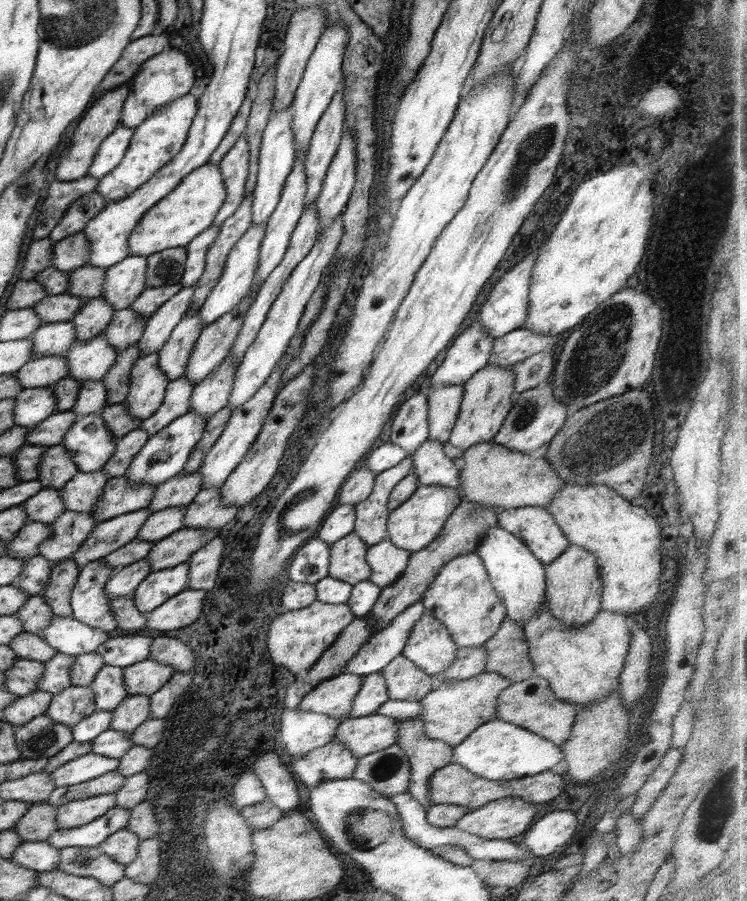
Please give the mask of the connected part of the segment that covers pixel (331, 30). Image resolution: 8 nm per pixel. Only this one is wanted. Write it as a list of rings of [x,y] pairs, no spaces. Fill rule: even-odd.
[[[340,23],[328,25],[305,66],[300,84],[292,102],[292,130],[294,135],[295,160],[305,160],[310,148],[310,137],[326,112],[332,97],[343,88],[343,60],[349,41],[349,30]]]

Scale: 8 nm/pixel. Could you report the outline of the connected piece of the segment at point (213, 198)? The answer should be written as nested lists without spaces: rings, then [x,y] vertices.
[[[206,163],[205,166],[190,172],[174,191],[159,200],[140,219],[140,223],[129,236],[129,254],[147,257],[168,247],[185,247],[200,232],[212,226],[226,195],[222,174],[217,164]]]

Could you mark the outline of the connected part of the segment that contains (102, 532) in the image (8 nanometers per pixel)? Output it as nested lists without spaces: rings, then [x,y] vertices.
[[[142,509],[99,522],[72,559],[81,567],[94,559],[104,559],[136,539],[137,533],[152,513],[150,509]]]

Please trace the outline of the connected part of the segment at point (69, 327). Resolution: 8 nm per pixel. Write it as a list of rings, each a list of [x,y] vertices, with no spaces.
[[[71,322],[43,323],[30,340],[36,356],[63,356],[76,340],[76,329]]]

